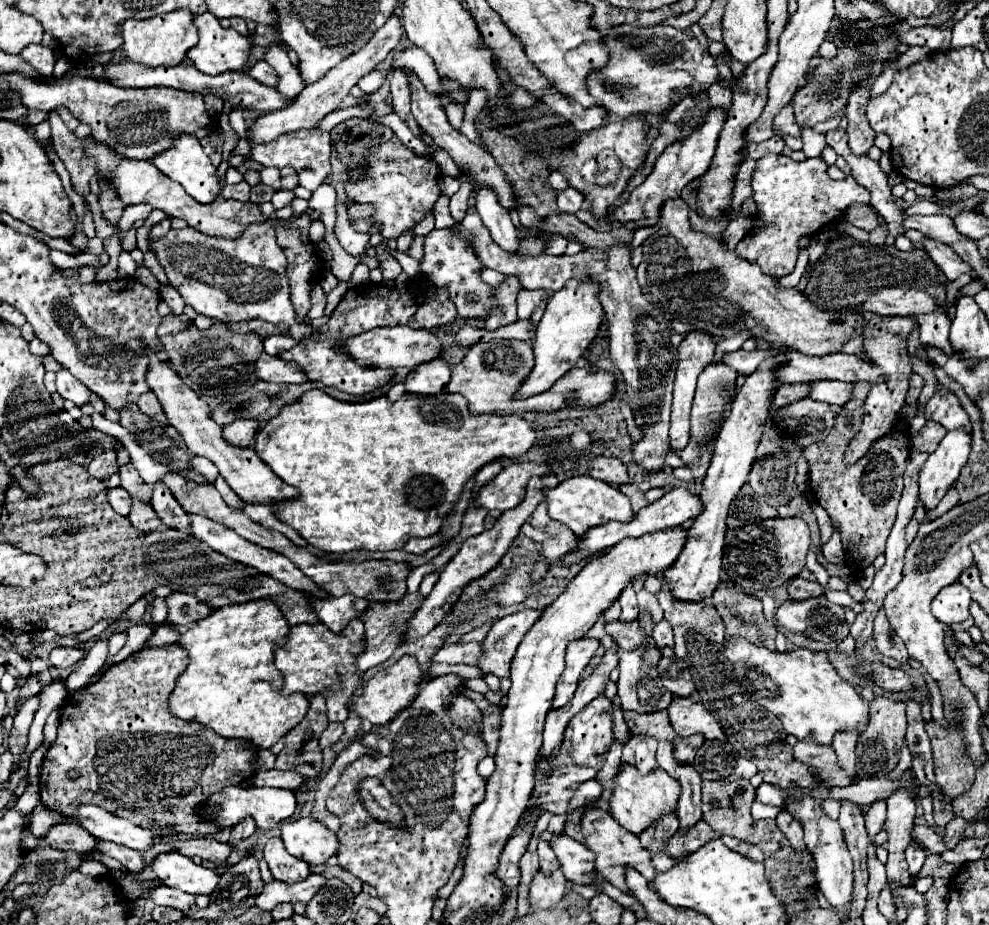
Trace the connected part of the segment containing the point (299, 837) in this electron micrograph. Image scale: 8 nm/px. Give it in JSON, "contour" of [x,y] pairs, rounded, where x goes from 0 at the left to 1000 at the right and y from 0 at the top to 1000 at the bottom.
{"contour":[[[304,884],[298,889],[284,891],[284,906],[292,923],[302,925],[310,934],[319,936],[331,932],[335,923],[341,921],[343,908],[327,889],[319,884]]]}

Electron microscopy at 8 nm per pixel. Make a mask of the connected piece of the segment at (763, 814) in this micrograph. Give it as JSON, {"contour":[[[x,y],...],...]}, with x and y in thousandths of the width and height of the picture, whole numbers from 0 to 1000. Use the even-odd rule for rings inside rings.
{"contour":[[[763,867],[759,871],[759,882],[763,882],[763,886],[771,886],[771,884],[784,884],[788,880],[790,874],[784,874],[784,871],[776,871],[776,869],[769,869],[769,867]]]}

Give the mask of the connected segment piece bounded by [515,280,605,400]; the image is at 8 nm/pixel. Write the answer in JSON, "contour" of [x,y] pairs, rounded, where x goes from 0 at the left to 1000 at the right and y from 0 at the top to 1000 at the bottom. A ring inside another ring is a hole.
{"contour":[[[575,303],[567,314],[563,314],[551,333],[551,339],[543,352],[541,365],[539,365],[539,385],[541,396],[535,402],[535,406],[525,417],[521,430],[535,430],[541,426],[547,426],[555,422],[567,406],[571,406],[589,385],[589,381],[596,376],[598,368],[604,363],[604,357],[610,348],[610,331],[604,322],[606,309],[596,303]]]}

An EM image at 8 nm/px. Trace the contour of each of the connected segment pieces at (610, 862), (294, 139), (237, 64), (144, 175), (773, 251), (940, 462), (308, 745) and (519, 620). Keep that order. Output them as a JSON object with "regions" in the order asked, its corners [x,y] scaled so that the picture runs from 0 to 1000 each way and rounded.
{"regions":[[[[604,871],[592,874],[585,891],[587,891],[589,906],[592,906],[592,915],[602,923],[604,945],[608,945],[612,951],[616,951],[622,960],[634,964],[634,960],[630,960],[630,938],[634,934],[638,934],[642,941],[646,941],[654,951],[658,951],[658,947],[662,947],[662,938],[658,936],[658,921],[646,912],[644,902],[634,899],[630,893],[626,893],[614,876],[604,874]]],[[[319,138],[310,143],[294,143],[294,147],[282,147],[282,151],[276,151],[274,156],[256,156],[254,169],[258,175],[282,184],[288,179],[296,179],[304,190],[304,201],[314,208],[321,205],[321,201],[335,188],[335,149],[331,143],[319,143]]],[[[211,13],[195,19],[201,45],[189,54],[195,71],[207,80],[244,76],[252,63],[254,48],[234,30],[225,30]]],[[[92,147],[84,151],[84,169],[98,173],[98,190],[102,188],[118,208],[118,212],[124,216],[124,221],[143,221],[149,218],[155,225],[167,227],[171,234],[185,236],[191,244],[201,246],[205,253],[211,255],[225,255],[225,257],[238,257],[246,251],[246,246],[254,240],[266,240],[268,234],[262,229],[262,225],[254,218],[238,218],[230,214],[219,214],[211,221],[197,218],[181,199],[177,199],[171,190],[161,186],[151,173],[132,173],[126,169],[120,169],[114,160],[108,156],[96,154]]],[[[778,166],[765,173],[761,186],[761,216],[767,223],[757,253],[745,264],[747,277],[769,288],[778,298],[790,301],[802,294],[806,283],[806,259],[810,255],[824,253],[830,244],[842,242],[854,231],[858,221],[879,221],[877,205],[865,197],[862,190],[852,195],[840,195],[836,190],[837,178],[830,170],[804,175],[792,166]]],[[[974,461],[956,469],[947,486],[937,495],[929,510],[929,538],[937,551],[943,551],[958,528],[968,519],[982,489],[982,467]]],[[[321,748],[316,752],[312,752],[312,770],[310,774],[296,787],[288,794],[288,809],[280,815],[278,819],[278,832],[284,832],[284,835],[300,835],[306,839],[306,845],[302,852],[298,852],[298,858],[300,861],[308,861],[310,856],[310,850],[316,841],[323,839],[325,835],[325,809],[323,809],[323,796],[325,791],[331,787],[331,774],[329,774],[329,750],[327,748]]],[[[529,657],[523,664],[511,666],[498,675],[498,679],[492,683],[488,692],[488,714],[484,716],[484,722],[488,729],[501,729],[501,731],[515,731],[517,714],[521,709],[521,701],[533,685],[533,679],[541,675],[541,670],[547,666],[547,659]]]]}

